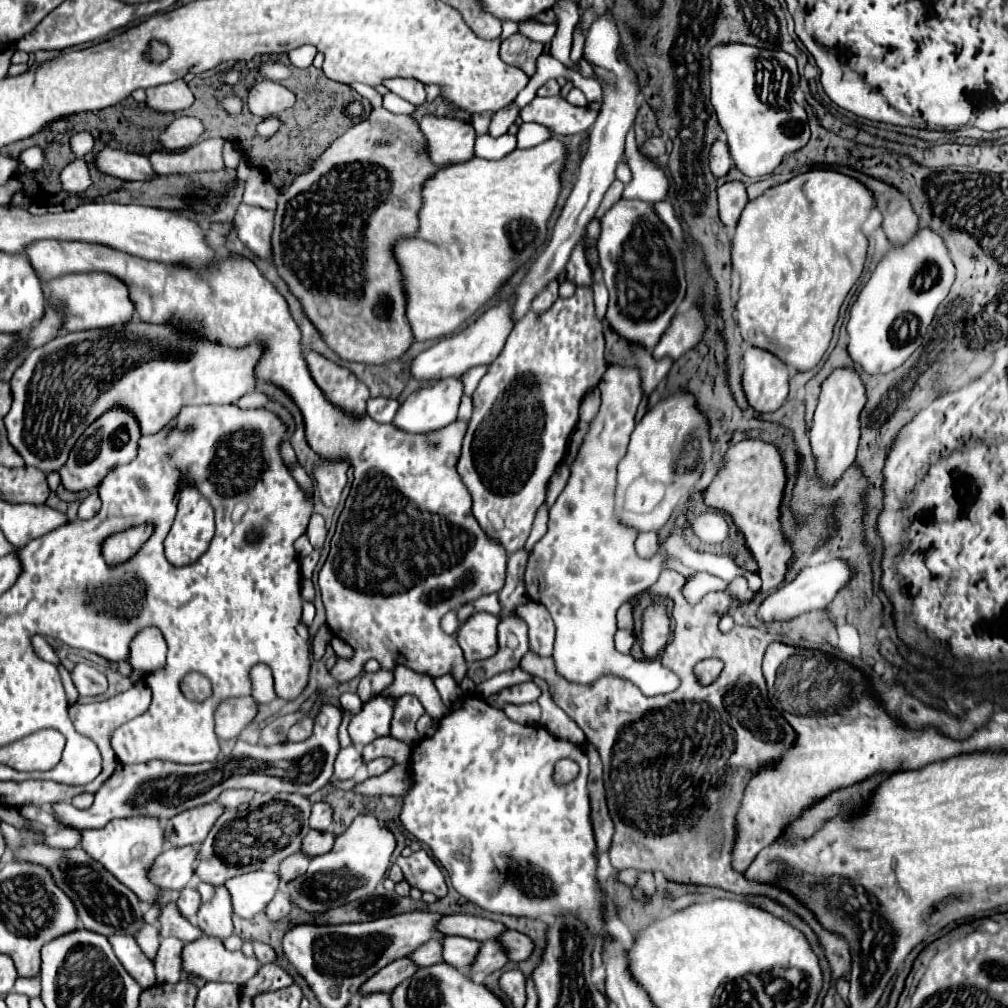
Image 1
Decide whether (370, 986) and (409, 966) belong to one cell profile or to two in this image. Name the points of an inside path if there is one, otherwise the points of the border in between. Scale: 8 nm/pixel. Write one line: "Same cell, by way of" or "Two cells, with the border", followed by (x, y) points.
Same cell, by way of (391, 983)

